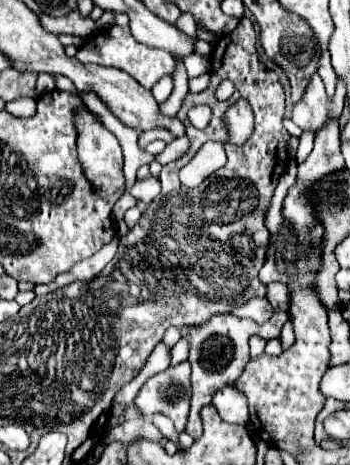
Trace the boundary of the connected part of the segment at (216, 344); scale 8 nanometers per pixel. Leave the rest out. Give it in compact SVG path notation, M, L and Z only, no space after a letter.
M228 315L212 317L208 323L200 325L192 331L192 327L184 327L182 333L190 335L190 365L192 365L192 409L186 425L186 433L198 439L202 435L200 409L212 403L216 391L224 385L234 385L236 377L242 375L246 361L250 359L248 339L260 331L260 325L252 319L236 319Z

